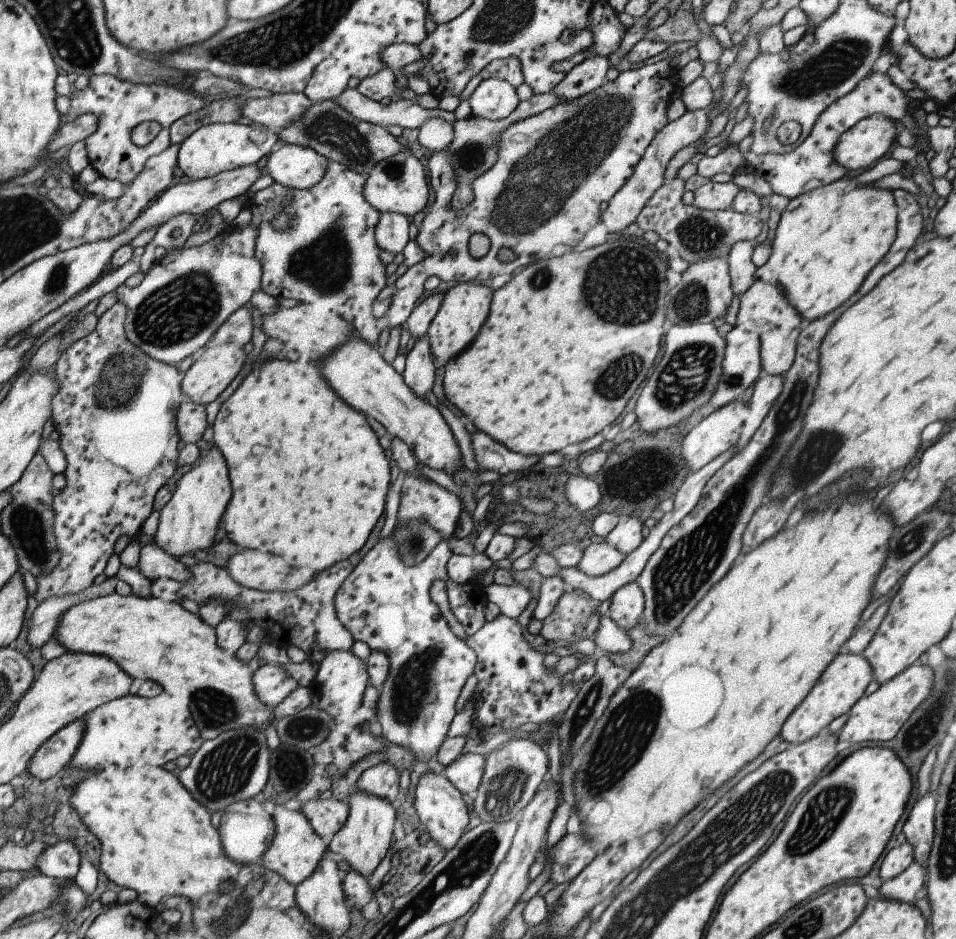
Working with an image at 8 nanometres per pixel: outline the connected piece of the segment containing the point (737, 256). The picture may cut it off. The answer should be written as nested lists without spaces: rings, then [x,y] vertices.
[[[739,241],[731,246],[726,256],[732,293],[741,296],[753,282],[756,266],[751,262],[754,242]]]

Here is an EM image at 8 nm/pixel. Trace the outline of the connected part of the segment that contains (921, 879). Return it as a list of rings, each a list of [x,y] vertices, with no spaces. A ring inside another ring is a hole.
[[[912,862],[903,872],[895,878],[886,880],[879,886],[879,897],[893,902],[904,902],[911,904],[915,900],[915,894],[923,888],[926,882],[926,868],[919,866],[917,862]]]

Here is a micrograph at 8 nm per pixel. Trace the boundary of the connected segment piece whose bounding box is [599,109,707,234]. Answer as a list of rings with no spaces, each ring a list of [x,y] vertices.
[[[695,109],[682,111],[681,115],[675,120],[668,122],[649,142],[645,148],[643,156],[634,166],[633,174],[623,183],[623,186],[617,190],[608,200],[607,207],[599,214],[599,222],[605,225],[608,234],[621,232],[634,222],[641,208],[647,199],[661,186],[663,182],[663,171],[670,158],[681,148],[697,142],[706,132],[706,111],[705,109]]]

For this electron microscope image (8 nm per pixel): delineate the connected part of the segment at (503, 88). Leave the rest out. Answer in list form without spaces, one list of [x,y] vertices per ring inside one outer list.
[[[488,78],[480,81],[468,98],[470,112],[487,120],[505,118],[519,104],[515,88],[504,80]]]

